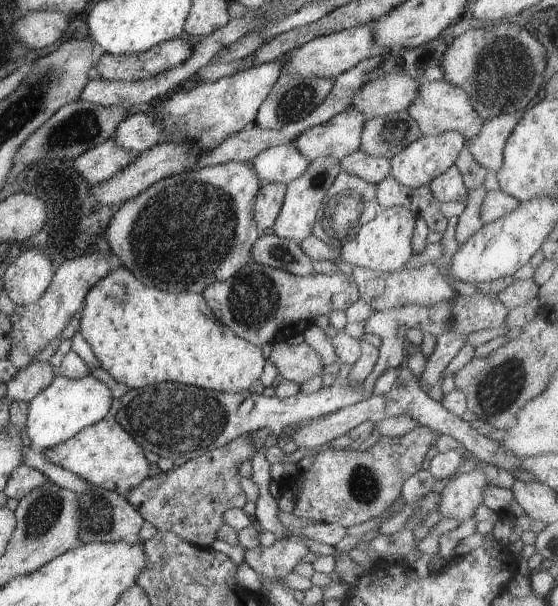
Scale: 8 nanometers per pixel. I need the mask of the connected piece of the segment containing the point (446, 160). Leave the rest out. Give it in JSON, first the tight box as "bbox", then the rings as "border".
{"bbox":[390,131,465,188],"border":[[[457,131],[444,132],[437,136],[421,135],[416,141],[409,143],[398,155],[390,159],[390,177],[411,188],[429,184],[450,166],[455,165],[458,154],[464,149],[465,145],[465,137]]]}

